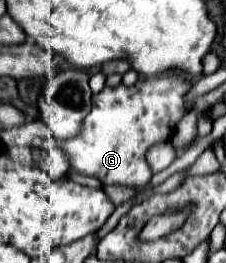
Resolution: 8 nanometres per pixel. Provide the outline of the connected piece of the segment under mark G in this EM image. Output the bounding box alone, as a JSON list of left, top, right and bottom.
[60,74,188,190]

